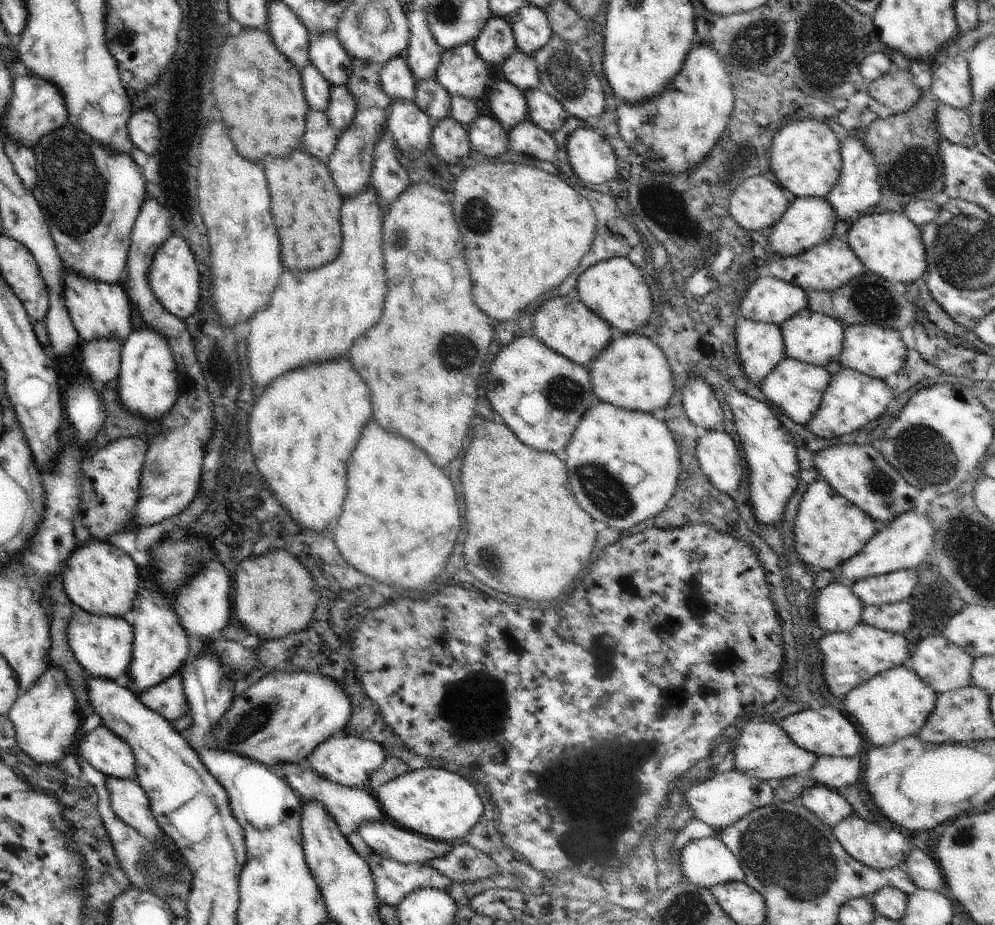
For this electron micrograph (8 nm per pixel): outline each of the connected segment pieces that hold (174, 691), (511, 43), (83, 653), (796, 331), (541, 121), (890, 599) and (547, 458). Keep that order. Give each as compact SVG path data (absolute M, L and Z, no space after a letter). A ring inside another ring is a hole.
M180 669L172 678L160 682L158 686L137 694L137 696L146 708L158 712L162 718L172 722L182 716L188 704L188 700L184 702L182 688L184 688L184 682L182 682L182 670Z
M490 14L482 26L482 32L472 44L476 52L493 67L494 72L506 62L508 56L518 50L510 23L496 14Z
M76 605L73 607L66 636L70 650L80 666L92 678L116 680L123 674L126 675L128 666L132 662L132 650L134 648L132 626L124 618L118 618L118 616L88 614Z
M808 307L800 310L796 316L789 318L779 327L782 330L782 338L784 338L784 356L812 364L812 366L825 367L828 362L836 360L844 344L845 326L843 322L824 316L824 314L818 314L818 312L812 312L808 310Z
M542 88L524 90L524 98L529 119L551 134L560 130L570 116L562 104Z
M902 569L874 578L864 578L854 582L851 589L864 605L896 604L910 600L912 586L916 586L916 578L916 570Z
M484 422L476 428L462 468L464 510L468 538L464 544L466 568L486 586L534 602L556 600L570 588L592 559L597 540L594 520L578 504L566 474L566 464L556 454L532 450L520 442L507 424Z

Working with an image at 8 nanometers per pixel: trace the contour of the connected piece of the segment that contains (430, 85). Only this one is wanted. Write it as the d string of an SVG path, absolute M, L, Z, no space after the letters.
M437 78L416 81L414 102L427 114L432 122L444 120L450 115L450 93L440 86Z

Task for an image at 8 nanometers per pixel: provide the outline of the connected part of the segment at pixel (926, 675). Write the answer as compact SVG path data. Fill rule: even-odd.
M944 635L929 636L916 641L917 646L909 653L910 668L925 684L928 684L935 694L944 694L950 690L960 690L971 684L971 672L974 659L970 654L952 644Z

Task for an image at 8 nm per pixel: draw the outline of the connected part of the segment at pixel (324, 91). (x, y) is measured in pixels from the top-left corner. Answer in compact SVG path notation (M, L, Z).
M312 64L305 66L299 73L309 107L311 110L325 112L330 104L331 82Z

